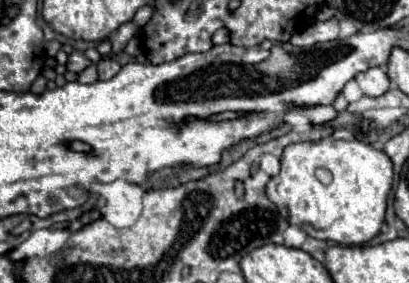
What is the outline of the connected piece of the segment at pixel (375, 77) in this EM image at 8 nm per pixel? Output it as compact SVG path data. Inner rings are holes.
M370 68L366 72L360 72L356 76L356 82L366 96L382 96L390 88L390 78L386 74L386 68Z

